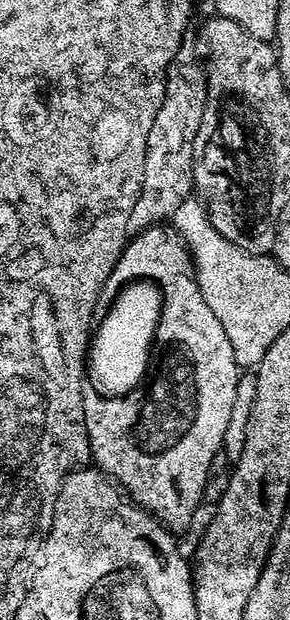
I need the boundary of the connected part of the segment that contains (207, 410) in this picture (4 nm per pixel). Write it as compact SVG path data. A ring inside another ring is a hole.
M153 226L137 231L129 239L128 243L120 249L118 262L112 265L112 272L108 275L107 283L115 286L125 286L133 281L151 281L160 288L163 296L163 308L160 314L160 321L156 328L155 341L151 349L151 361L149 363L144 379L132 392L126 393L122 397L102 397L99 396L91 387L85 387L82 395L84 398L83 418L86 422L86 434L88 435L88 451L95 467L99 468L105 476L114 478L121 489L140 507L151 512L169 532L181 534L192 524L192 519L196 516L196 507L200 504L200 499L204 496L204 487L207 486L208 480L212 476L211 462L214 454L225 447L224 435L228 432L228 427L232 424L232 411L236 408L236 391L240 388L240 375L242 369L234 358L234 346L230 346L230 338L226 338L226 330L222 330L222 322L214 318L214 310L206 306L206 298L202 296L202 290L198 286L194 275L194 265L192 256L188 253L188 247L180 239L180 233L171 226Z

